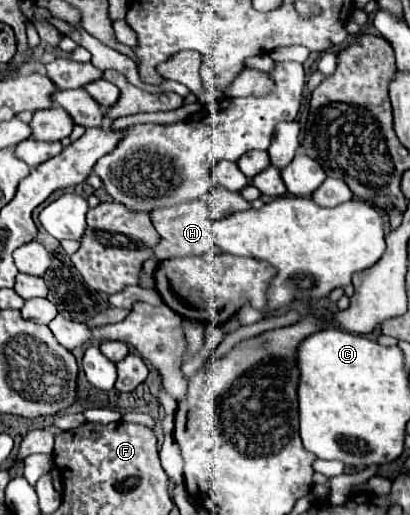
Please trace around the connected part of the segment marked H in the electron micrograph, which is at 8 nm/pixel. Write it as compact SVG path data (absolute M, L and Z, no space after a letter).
M201 200L181 202L179 206L153 210L151 220L153 220L157 232L161 234L161 242L155 246L155 258L157 260L167 260L167 258L173 258L173 256L223 254L217 248L217 230L215 230L215 224L213 224L217 220L211 218L207 204Z

